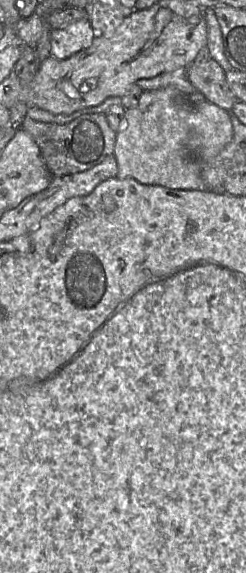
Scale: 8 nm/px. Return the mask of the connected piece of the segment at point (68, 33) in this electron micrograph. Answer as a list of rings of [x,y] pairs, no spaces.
[[[88,18],[71,23],[64,29],[50,32],[50,57],[58,60],[69,58],[73,54],[88,48],[93,41],[94,31]]]

